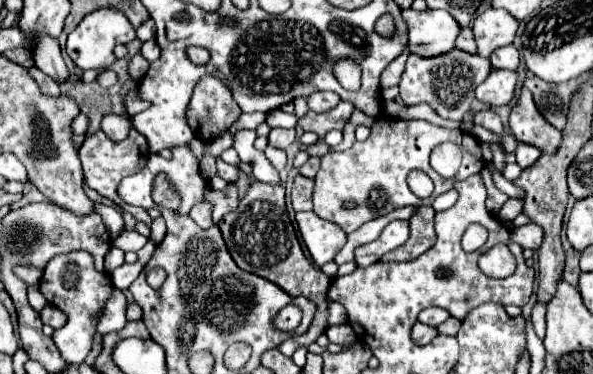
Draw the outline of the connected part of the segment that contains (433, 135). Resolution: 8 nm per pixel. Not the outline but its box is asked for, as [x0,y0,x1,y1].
[313,117,485,235]

